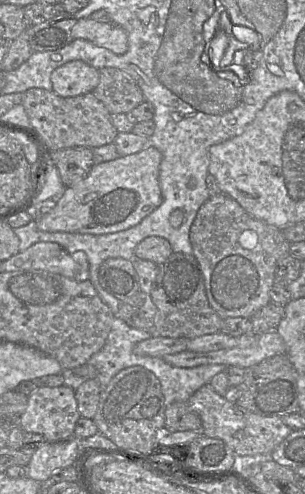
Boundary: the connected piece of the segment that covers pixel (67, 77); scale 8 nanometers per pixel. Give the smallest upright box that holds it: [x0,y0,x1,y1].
[51,60,99,97]

